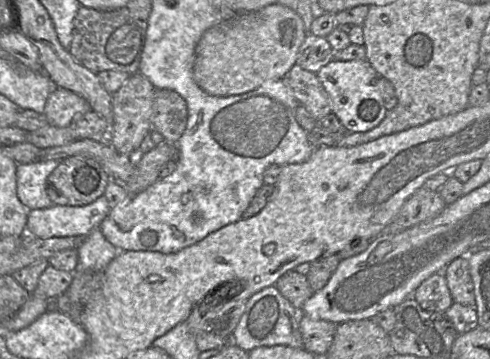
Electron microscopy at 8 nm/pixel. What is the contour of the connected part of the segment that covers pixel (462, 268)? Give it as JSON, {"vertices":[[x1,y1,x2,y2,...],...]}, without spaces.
{"vertices":[[463,255,451,261,444,268,443,274,453,301,474,307,474,285,469,272,468,256]]}

